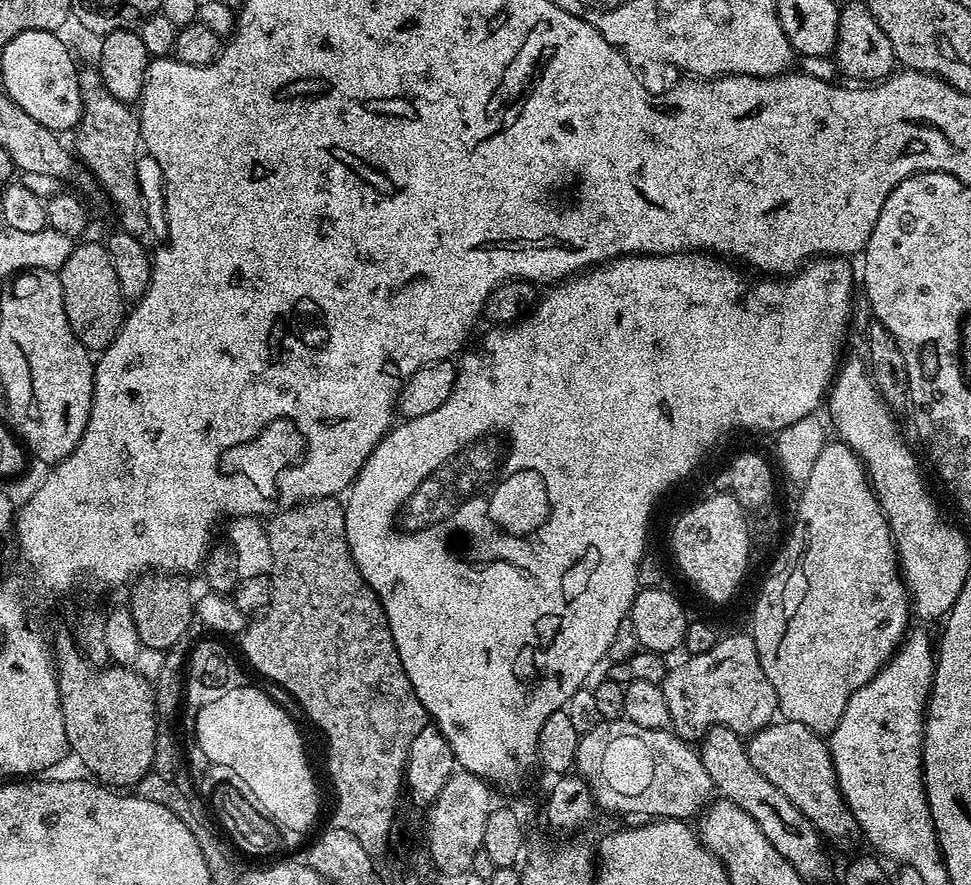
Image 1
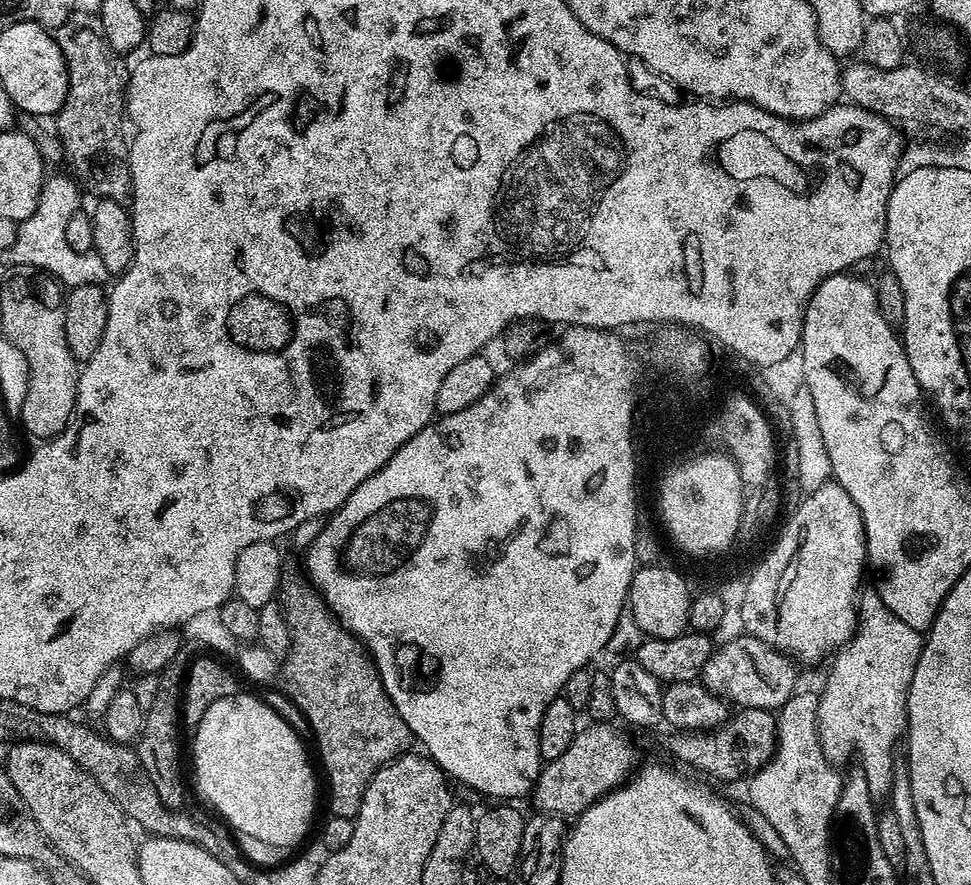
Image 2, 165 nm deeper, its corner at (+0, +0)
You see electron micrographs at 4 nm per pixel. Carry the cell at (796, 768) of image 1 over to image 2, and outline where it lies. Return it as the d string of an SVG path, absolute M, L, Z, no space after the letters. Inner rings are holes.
M740 708L733 711L727 722L710 732L669 731L664 748L676 760L701 768L716 780L732 780L747 768L757 770L772 757L776 748L776 716L767 708Z

